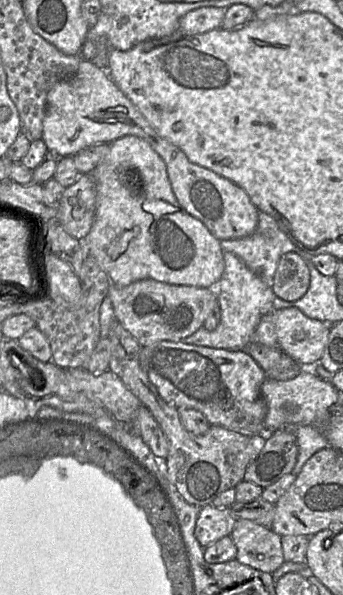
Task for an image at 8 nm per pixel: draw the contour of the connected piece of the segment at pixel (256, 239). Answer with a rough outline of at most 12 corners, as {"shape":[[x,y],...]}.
{"shape":[[259,211],[256,231],[220,240],[271,284],[281,256],[300,249],[277,221]]}

